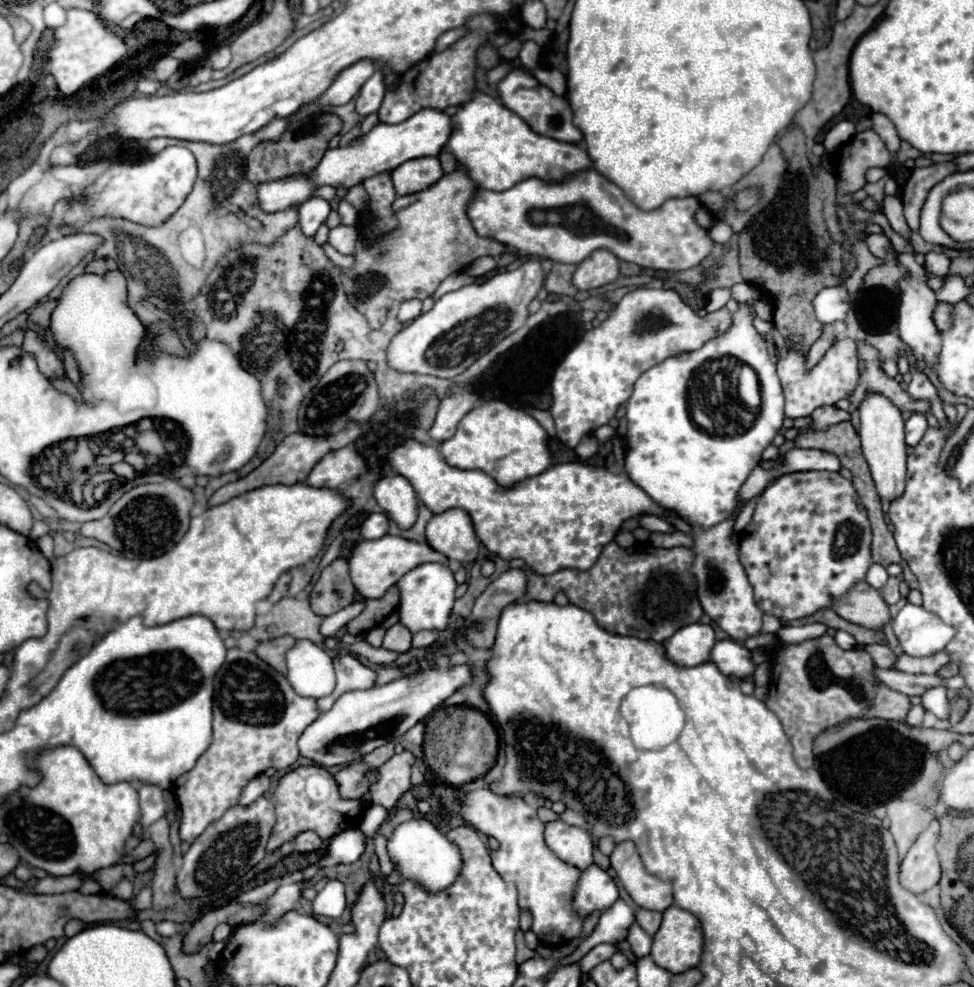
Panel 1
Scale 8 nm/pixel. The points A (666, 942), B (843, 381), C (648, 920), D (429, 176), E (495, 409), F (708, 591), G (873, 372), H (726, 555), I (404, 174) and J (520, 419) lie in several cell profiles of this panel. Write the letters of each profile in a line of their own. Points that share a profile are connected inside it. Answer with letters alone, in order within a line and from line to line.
A
B
C
D I
E J
F H
G

